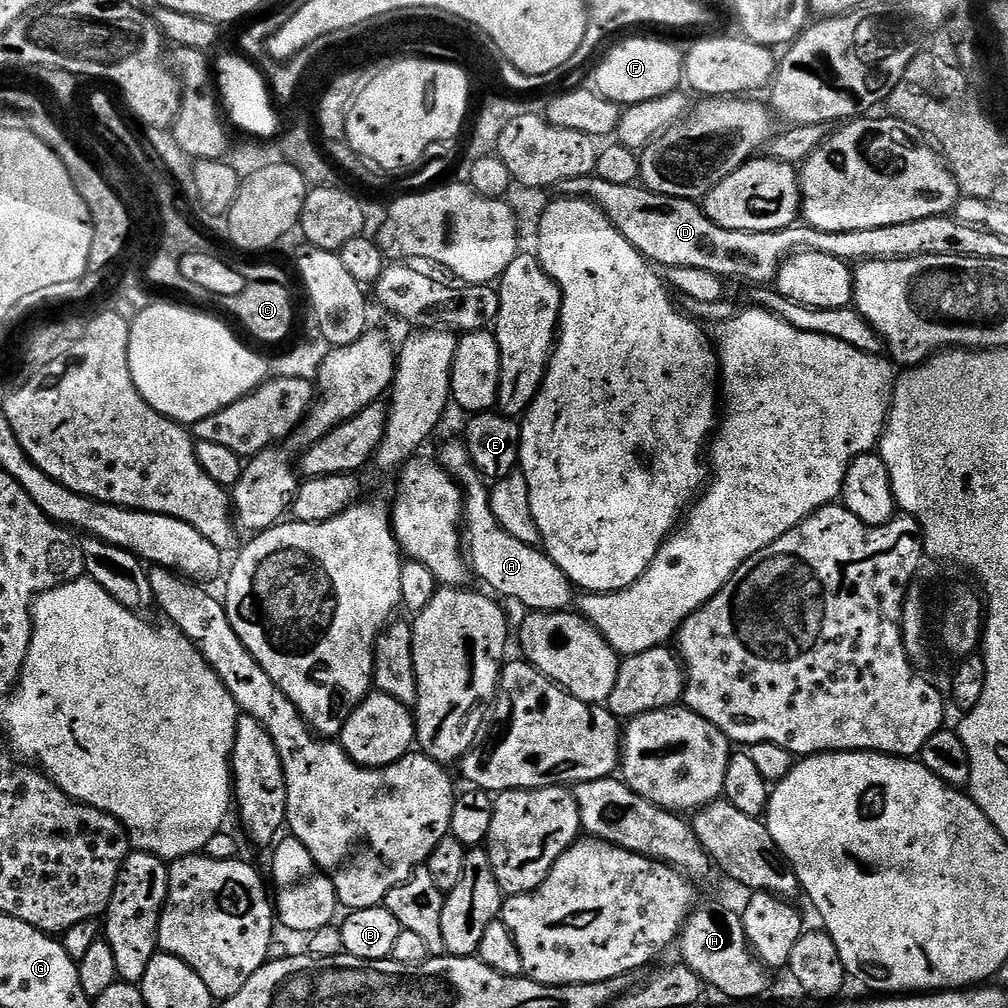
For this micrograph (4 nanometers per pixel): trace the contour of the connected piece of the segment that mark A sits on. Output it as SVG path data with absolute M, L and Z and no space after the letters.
M452 440L440 448L438 463L450 476L456 477L464 494L462 524L462 551L468 561L471 575L493 588L491 591L505 601L517 600L524 610L533 612L563 612L571 609L574 586L566 574L539 547L510 538L492 513L490 488L478 469L472 465L467 444Z

